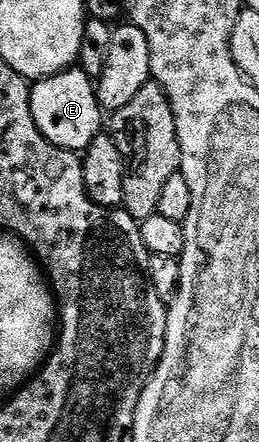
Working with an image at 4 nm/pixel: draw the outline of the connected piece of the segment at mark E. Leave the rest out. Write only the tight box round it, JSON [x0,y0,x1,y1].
[31,68,105,151]

